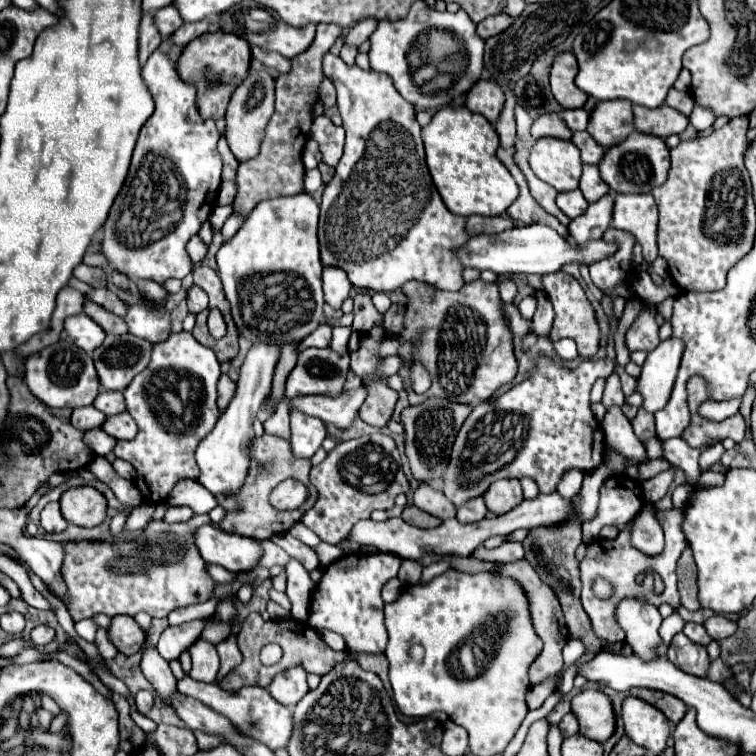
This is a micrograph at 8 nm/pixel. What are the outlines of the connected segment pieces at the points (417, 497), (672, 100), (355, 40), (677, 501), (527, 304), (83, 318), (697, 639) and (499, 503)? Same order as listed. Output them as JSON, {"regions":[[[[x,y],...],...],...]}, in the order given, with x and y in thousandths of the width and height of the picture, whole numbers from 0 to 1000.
{"regions":[[[[556,639],[548,652],[548,668],[579,687],[595,687],[603,681],[603,671],[590,660],[590,655],[571,639]]],[[[892,115],[886,118],[884,128],[881,128],[881,139],[897,144],[899,149],[905,149],[907,155],[915,149],[915,142],[918,142],[918,131],[913,123],[902,123],[902,120],[894,120]]],[[[479,25],[476,30],[471,30],[463,38],[463,44],[458,46],[458,57],[474,62],[476,57],[481,57],[492,46],[492,41],[497,38],[497,33],[500,33],[500,25]]],[[[905,640],[897,643],[889,652],[889,665],[892,672],[902,672],[905,671],[913,652],[915,652],[915,647],[918,647],[914,642]]],[[[696,393],[693,394],[687,402],[685,409],[689,417],[694,422],[702,422],[709,411],[710,407],[710,397],[708,393]]],[[[101,417],[101,419],[90,419],[85,425],[85,435],[93,443],[93,448],[111,462],[114,467],[124,464],[127,459],[135,456],[135,448],[140,446],[140,440],[135,438],[135,433],[130,433],[116,417]]],[[[907,824],[905,840],[907,840],[913,848],[918,848],[918,851],[923,851],[923,853],[929,853],[929,856],[937,856],[937,851],[942,848],[939,840],[934,837],[934,832],[931,832],[929,827],[921,827],[921,824]]],[[[661,634],[661,636],[653,636],[648,642],[648,647],[643,649],[640,663],[643,663],[643,671],[648,676],[653,676],[656,681],[672,679],[675,673],[680,673],[683,668],[688,668],[693,663],[688,636],[685,634]]]]}

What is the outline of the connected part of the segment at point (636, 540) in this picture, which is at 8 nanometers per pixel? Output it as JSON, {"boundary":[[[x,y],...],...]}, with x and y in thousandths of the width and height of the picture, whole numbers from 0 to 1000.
{"boundary":[[[857,671],[844,679],[844,684],[833,700],[833,718],[852,734],[868,737],[878,726],[878,702],[860,676],[862,673]]]}

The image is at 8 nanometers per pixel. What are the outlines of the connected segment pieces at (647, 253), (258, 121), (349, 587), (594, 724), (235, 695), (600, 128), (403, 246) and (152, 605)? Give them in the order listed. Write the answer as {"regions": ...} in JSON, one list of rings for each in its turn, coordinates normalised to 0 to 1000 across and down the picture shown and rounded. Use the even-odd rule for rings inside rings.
{"regions":[[[[812,258],[812,290],[815,303],[831,306],[849,324],[849,337],[857,351],[870,340],[868,335],[868,303],[870,303],[870,276],[865,261],[857,258]]],[[[352,94],[347,97],[331,97],[307,123],[302,147],[299,147],[299,184],[304,192],[304,200],[312,205],[315,213],[333,210],[341,205],[341,194],[347,189],[349,171],[362,149],[362,102]]],[[[463,731],[431,750],[421,769],[413,803],[410,829],[434,832],[450,837],[458,845],[458,858],[466,864],[503,864],[511,856],[513,837],[508,829],[508,795],[503,790],[505,776],[526,761],[532,739],[516,731]]],[[[772,911],[757,925],[757,943],[765,948],[767,970],[799,983],[815,964],[815,948],[810,927],[802,917],[788,911]]],[[[243,896],[235,901],[235,914],[241,919],[257,922],[291,946],[302,948],[323,972],[354,985],[360,993],[376,991],[384,978],[384,962],[386,962],[386,940],[381,935],[373,935],[368,927],[360,925],[360,919],[349,909],[320,909],[315,914],[296,914],[286,903],[265,903],[251,896]]],[[[828,131],[791,134],[780,152],[775,173],[799,197],[807,197],[812,189],[823,189],[823,184],[828,184],[828,179],[839,173],[836,136]]],[[[439,70],[429,73],[429,99],[447,120],[447,147],[458,173],[458,194],[450,216],[444,218],[444,231],[431,245],[423,269],[421,316],[426,351],[458,358],[471,382],[513,388],[526,382],[529,374],[550,369],[582,385],[608,385],[614,380],[614,353],[603,335],[622,319],[622,311],[616,308],[616,290],[598,284],[590,276],[571,242],[561,213],[561,192],[548,139],[521,120],[513,99],[492,91],[481,94],[474,86],[463,89]]],[[[198,689],[196,697],[180,708],[177,713],[140,718],[140,716],[87,716],[85,721],[85,745],[82,745],[82,763],[87,771],[85,800],[98,821],[122,819],[130,811],[140,811],[143,816],[153,813],[180,813],[190,808],[201,816],[222,816],[225,808],[235,803],[249,803],[257,798],[270,798],[283,784],[283,766],[275,761],[275,747],[265,737],[257,705],[262,702],[265,692],[246,689],[246,692],[220,692],[220,689]]]]}

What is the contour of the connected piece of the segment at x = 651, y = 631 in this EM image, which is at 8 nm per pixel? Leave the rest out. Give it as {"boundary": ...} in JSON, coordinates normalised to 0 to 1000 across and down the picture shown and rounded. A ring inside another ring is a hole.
{"boundary":[[[828,792],[817,800],[815,819],[820,829],[825,829],[828,851],[839,864],[849,872],[865,872],[865,856],[873,851],[870,832],[876,824],[870,806],[844,792]]]}

